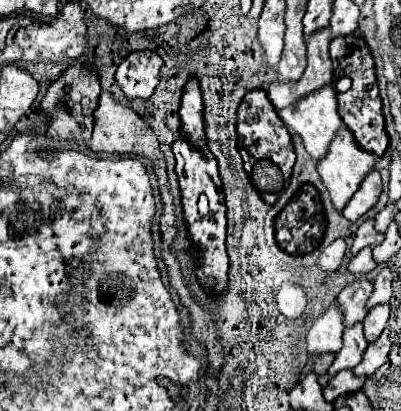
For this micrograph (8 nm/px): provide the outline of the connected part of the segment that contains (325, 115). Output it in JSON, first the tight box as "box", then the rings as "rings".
{"box":[278,84,342,160],"rings":[[[330,84],[322,86],[320,90],[316,92],[310,92],[306,94],[304,98],[300,98],[296,104],[284,108],[284,110],[278,110],[278,116],[284,120],[286,126],[290,126],[296,134],[300,134],[300,138],[304,140],[304,148],[306,152],[318,160],[326,154],[328,146],[330,146],[330,140],[334,138],[336,130],[342,126],[342,118],[338,116],[338,102],[336,102],[336,92]]]}

